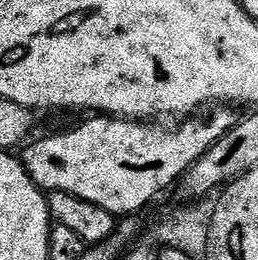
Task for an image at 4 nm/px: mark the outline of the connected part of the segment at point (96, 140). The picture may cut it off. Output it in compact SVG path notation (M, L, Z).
M216 108L212 114L212 118L208 118L203 122L200 116L192 116L181 124L177 130L163 130L160 124L153 124L148 120L129 120L126 118L121 118L119 116L92 116L89 122L84 122L81 126L76 126L73 130L64 130L61 134L52 134L49 138L40 138L35 142L35 140L29 141L27 145L23 147L22 150L22 161L26 172L34 180L34 184L40 187L41 190L45 192L51 192L57 190L58 192L70 192L70 196L78 196L82 200L90 200L90 204L98 204L102 208L106 208L106 212L115 214L117 216L136 216L139 215L139 210L143 206L148 206L156 197L159 196L163 190L168 190L177 185L180 179L183 178L186 171L193 166L194 163L202 157L203 154L210 149L218 140L222 140L222 136L226 136L226 132L230 132L230 128L234 128L238 121L238 114L235 114L235 109L232 108Z

